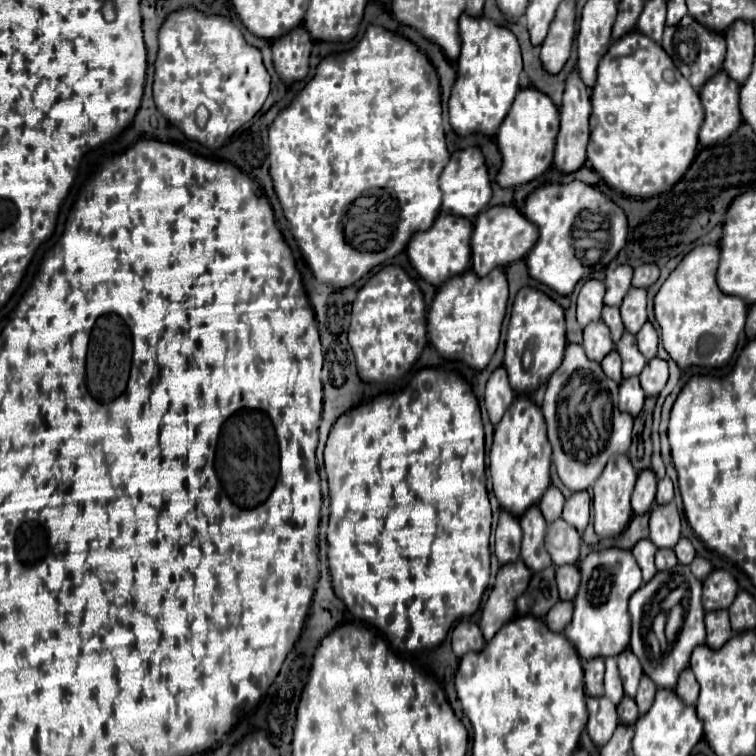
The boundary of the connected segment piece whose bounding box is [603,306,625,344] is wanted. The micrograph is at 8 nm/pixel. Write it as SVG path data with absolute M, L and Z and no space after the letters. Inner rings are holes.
M605 306L605 308L603 308L603 322L609 326L609 330L611 330L611 338L613 338L613 342L617 344L619 338L623 336L623 332L625 332L623 322L621 322L621 316L619 316L619 308Z

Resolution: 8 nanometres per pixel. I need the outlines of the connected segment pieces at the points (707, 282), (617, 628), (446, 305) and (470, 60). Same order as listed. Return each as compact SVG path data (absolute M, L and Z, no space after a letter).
M705 244L693 248L681 264L669 274L655 296L655 318L661 328L661 342L675 364L685 370L691 366L721 368L725 366L745 328L747 304L737 296L719 292L715 272L719 264L719 248Z
M609 548L591 552L583 562L579 562L581 586L573 600L573 620L565 628L567 640L577 648L579 656L591 660L595 656L617 656L629 646L631 638L631 618L627 612L629 598L641 588L641 570L629 550Z
M495 268L485 278L479 278L479 276L475 276L475 272L469 270L461 276L455 276L455 278L447 280L437 290L437 296L435 296L435 300L431 304L431 310L429 310L429 316L427 316L429 340L445 360L463 360L469 368L483 370L489 364L495 350L497 350L505 310L507 310L507 278L505 278L505 272L501 268Z
M467 14L459 20L459 34L461 56L457 60L457 82L449 98L449 120L459 136L493 136L519 90L519 74L523 70L519 42L511 30L499 28L489 18L471 18Z

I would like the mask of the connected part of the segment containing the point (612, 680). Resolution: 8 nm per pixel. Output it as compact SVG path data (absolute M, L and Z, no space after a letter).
M607 658L605 666L607 666L607 670L605 670L605 696L613 704L619 704L619 700L623 698L623 686L621 686L621 678L617 672L615 658Z

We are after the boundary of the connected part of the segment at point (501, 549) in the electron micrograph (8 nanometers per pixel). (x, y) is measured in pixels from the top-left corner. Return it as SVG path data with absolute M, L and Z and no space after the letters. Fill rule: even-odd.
M503 510L499 516L497 534L495 534L495 556L501 564L511 564L519 560L519 550L521 550L519 520L513 514Z

